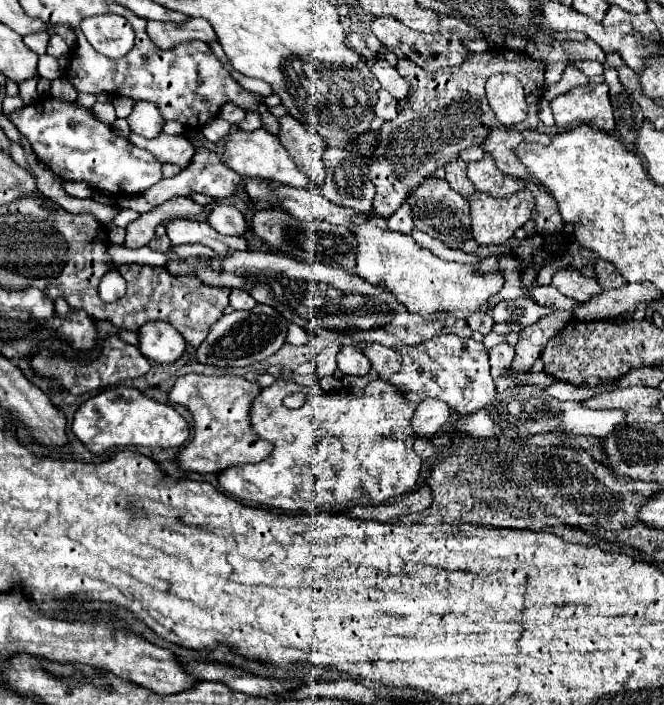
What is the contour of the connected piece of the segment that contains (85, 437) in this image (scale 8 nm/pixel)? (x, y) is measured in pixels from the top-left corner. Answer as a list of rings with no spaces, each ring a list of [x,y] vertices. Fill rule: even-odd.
[[[134,387],[106,389],[80,405],[74,415],[72,433],[94,453],[124,449],[128,445],[142,447],[178,447],[188,439],[188,423],[174,411],[172,405],[162,405]]]

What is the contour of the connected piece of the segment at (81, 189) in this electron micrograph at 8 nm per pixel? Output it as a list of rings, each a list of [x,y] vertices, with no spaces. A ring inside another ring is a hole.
[[[65,181],[63,183],[64,190],[71,196],[86,199],[93,195],[92,187],[86,182]]]

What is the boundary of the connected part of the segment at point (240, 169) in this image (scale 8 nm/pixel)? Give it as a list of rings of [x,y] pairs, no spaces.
[[[240,129],[236,133],[230,133],[228,141],[224,145],[222,161],[242,177],[264,177],[268,181],[274,181],[280,185],[290,185],[290,187],[308,187],[310,185],[310,179],[306,177],[306,173],[302,173],[302,169],[298,169],[296,161],[290,157],[290,153],[286,153],[284,145],[278,141],[278,137],[266,129],[256,129],[252,133]]]

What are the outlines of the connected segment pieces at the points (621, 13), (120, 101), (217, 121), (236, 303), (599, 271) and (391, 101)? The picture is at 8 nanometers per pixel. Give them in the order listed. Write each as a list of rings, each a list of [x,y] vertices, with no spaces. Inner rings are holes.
[[[610,5],[610,9],[606,11],[606,17],[602,19],[602,25],[614,25],[614,23],[620,23],[620,21],[630,21],[630,23],[634,23],[638,17],[632,17],[632,15],[628,15],[624,9],[618,9],[618,7],[612,7]]]
[[[117,96],[112,100],[117,118],[127,118],[134,107],[134,101],[128,97]]]
[[[214,117],[210,123],[206,123],[204,127],[202,127],[202,135],[208,139],[208,141],[212,141],[212,143],[218,143],[220,139],[224,139],[228,133],[230,133],[230,123],[228,121],[224,121],[224,119],[220,119],[220,117]]]
[[[232,289],[232,293],[230,293],[230,305],[234,309],[252,309],[256,305],[256,301],[244,289]]]
[[[596,261],[590,265],[594,271],[594,279],[602,285],[602,289],[608,287],[622,287],[626,281],[620,277],[620,273],[616,271],[614,265],[610,265],[608,261]]]
[[[378,91],[378,103],[374,105],[374,113],[384,121],[396,119],[396,103],[398,101],[394,97],[390,97],[390,93]]]

